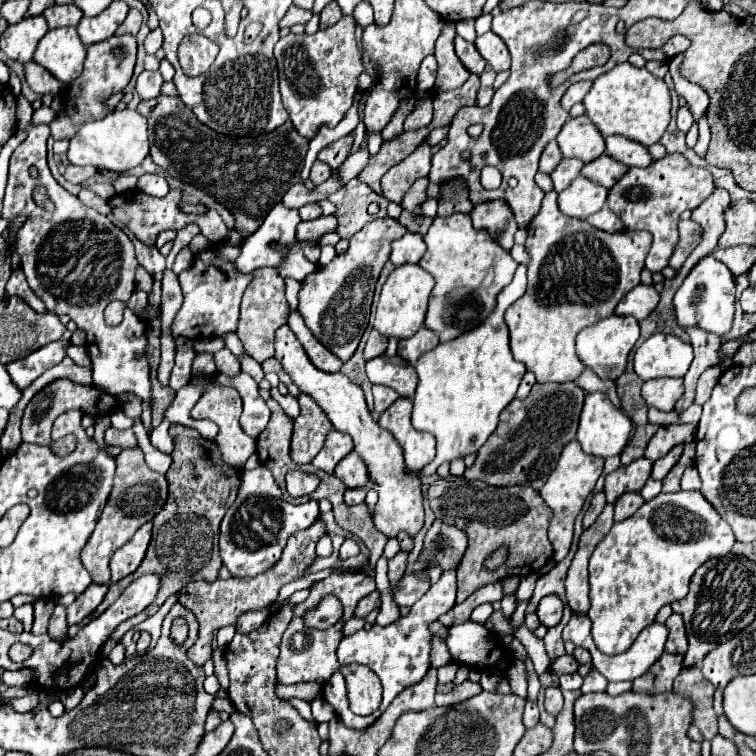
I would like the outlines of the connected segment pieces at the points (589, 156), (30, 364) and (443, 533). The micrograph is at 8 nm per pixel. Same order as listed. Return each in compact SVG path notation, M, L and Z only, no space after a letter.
M586 115L568 119L562 131L558 133L556 141L566 159L576 157L576 159L582 159L584 163L590 163L592 159L600 157L606 149L602 133Z
M54 341L52 345L44 345L44 349L38 349L36 353L30 353L24 359L12 361L6 365L14 385L18 389L26 389L36 381L46 369L58 365L66 357L66 349L70 347L70 341Z
M434 521L424 539L422 559L428 561L428 565L436 561L446 571L460 563L466 547L468 547L468 537L462 529L446 525L444 521Z

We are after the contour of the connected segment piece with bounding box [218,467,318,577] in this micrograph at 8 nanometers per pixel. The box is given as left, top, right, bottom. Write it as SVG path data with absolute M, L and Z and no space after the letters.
M258 467L256 471L244 471L240 493L220 523L220 557L232 575L254 577L256 573L270 569L280 559L288 537L296 531L308 529L316 517L318 501L310 499L302 505L286 503L278 483L268 469Z

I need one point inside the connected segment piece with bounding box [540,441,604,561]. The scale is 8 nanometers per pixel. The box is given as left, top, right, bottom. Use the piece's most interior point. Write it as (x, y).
(572, 481)

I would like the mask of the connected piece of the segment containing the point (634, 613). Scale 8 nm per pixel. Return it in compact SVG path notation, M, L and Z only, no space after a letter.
M698 491L660 493L646 501L632 517L614 523L608 535L596 545L590 575L592 637L606 655L630 649L638 633L654 623L656 613L688 593L690 577L712 557L730 553L736 537L730 525Z

